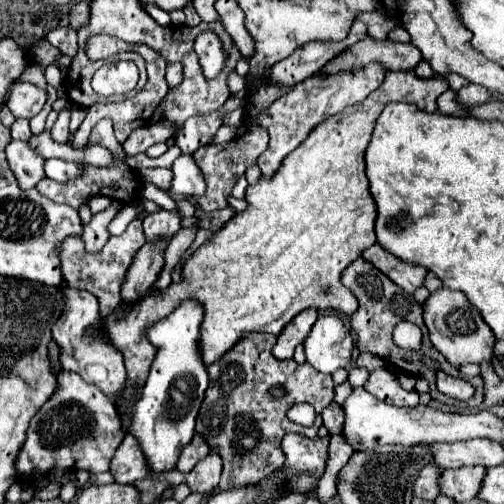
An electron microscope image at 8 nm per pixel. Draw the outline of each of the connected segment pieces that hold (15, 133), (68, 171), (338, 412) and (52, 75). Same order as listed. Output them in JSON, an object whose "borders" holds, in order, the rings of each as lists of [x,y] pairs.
{"borders":[[[[16,120],[14,124],[12,124],[12,128],[10,128],[10,134],[12,134],[12,138],[16,140],[16,138],[30,138],[32,134],[30,134],[30,126],[28,126],[28,120]]],[[[56,158],[46,160],[44,168],[46,168],[46,176],[50,180],[56,180],[56,182],[68,182],[72,178],[78,178],[78,174],[82,172],[80,164],[66,162],[66,160],[56,160]]],[[[330,404],[322,410],[322,418],[324,418],[324,426],[328,428],[330,434],[342,434],[342,424],[344,424],[344,414],[342,408],[338,404]]],[[[50,64],[50,66],[46,68],[46,82],[48,82],[50,86],[54,86],[54,88],[58,88],[58,86],[62,84],[62,72],[58,70],[56,64]]]]}

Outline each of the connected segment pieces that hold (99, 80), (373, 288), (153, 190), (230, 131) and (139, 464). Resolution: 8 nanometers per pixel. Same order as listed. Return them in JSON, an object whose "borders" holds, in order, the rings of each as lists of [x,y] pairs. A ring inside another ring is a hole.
{"borders":[[[[130,60],[108,62],[92,76],[92,88],[102,96],[126,96],[138,84],[138,68]]],[[[358,258],[356,262],[352,262],[344,274],[342,274],[342,284],[358,298],[358,310],[350,316],[350,326],[356,334],[356,346],[360,352],[370,352],[370,354],[376,354],[384,360],[388,360],[392,366],[396,366],[400,372],[404,374],[410,374],[410,376],[416,376],[416,378],[426,378],[428,384],[430,384],[430,396],[434,400],[440,400],[444,404],[450,404],[450,406],[460,406],[460,402],[456,398],[448,398],[446,394],[440,394],[440,390],[434,388],[436,384],[436,374],[432,370],[428,370],[422,362],[420,362],[420,354],[422,356],[432,356],[440,362],[440,368],[446,370],[444,366],[444,356],[430,344],[428,340],[428,330],[424,326],[424,320],[422,320],[422,306],[414,300],[412,294],[400,290],[400,286],[396,286],[392,280],[388,280],[380,270],[376,270],[374,266],[370,266],[368,262],[364,262],[364,258]],[[402,320],[408,320],[412,324],[416,324],[422,334],[424,334],[424,340],[422,340],[422,352],[416,352],[416,350],[402,350],[398,348],[394,342],[392,342],[392,330],[398,322]]],[[[142,180],[140,196],[142,196],[142,198],[146,198],[146,200],[150,200],[150,202],[154,202],[154,204],[156,204],[156,206],[160,206],[162,210],[176,210],[176,212],[180,214],[180,210],[178,210],[178,206],[176,206],[176,202],[168,196],[168,192],[166,192],[166,190],[162,190],[162,188],[158,188],[158,186],[154,186],[154,184],[150,184],[150,182],[144,182],[144,180]]],[[[222,124],[222,128],[216,132],[214,136],[214,144],[224,144],[224,142],[232,142],[236,138],[236,126],[230,126],[230,124]]],[[[126,434],[122,444],[118,446],[116,456],[110,462],[110,472],[118,484],[132,484],[148,476],[148,466],[142,448],[130,434]]]]}

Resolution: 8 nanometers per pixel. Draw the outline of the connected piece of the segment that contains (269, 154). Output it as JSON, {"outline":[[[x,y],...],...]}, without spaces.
{"outline":[[[372,62],[368,64],[366,68],[362,70],[356,70],[356,72],[342,72],[342,74],[336,74],[334,78],[328,76],[328,78],[308,78],[300,84],[294,86],[292,92],[288,92],[284,98],[276,100],[264,114],[260,114],[256,118],[256,124],[264,126],[268,132],[270,132],[270,146],[268,150],[258,158],[258,166],[262,170],[264,176],[272,176],[280,162],[296,148],[300,146],[302,140],[306,140],[306,136],[310,134],[310,130],[320,124],[322,120],[338,114],[340,110],[356,104],[356,102],[362,102],[370,92],[374,92],[382,80],[384,80],[384,68],[378,64],[378,62]]]}

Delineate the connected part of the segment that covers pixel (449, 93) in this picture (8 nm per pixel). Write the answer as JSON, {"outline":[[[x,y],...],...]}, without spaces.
{"outline":[[[446,90],[440,98],[438,98],[438,112],[446,114],[446,116],[472,116],[470,112],[464,112],[464,108],[456,102],[456,92],[454,90]]]}

